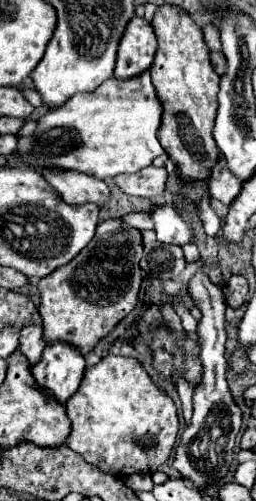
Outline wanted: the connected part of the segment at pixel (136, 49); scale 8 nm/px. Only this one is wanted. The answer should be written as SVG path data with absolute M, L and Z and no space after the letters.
M133 17L125 29L117 51L117 79L133 79L153 65L157 39L153 27L143 17Z

